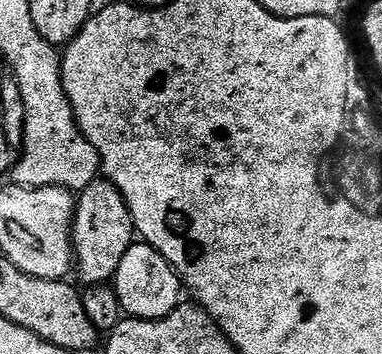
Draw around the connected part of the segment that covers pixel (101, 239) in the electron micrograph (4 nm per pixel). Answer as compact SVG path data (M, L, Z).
M97 180L78 191L75 204L75 221L71 223L73 270L84 287L110 283L121 264L121 256L129 252L136 241L135 225L123 194L113 183Z

